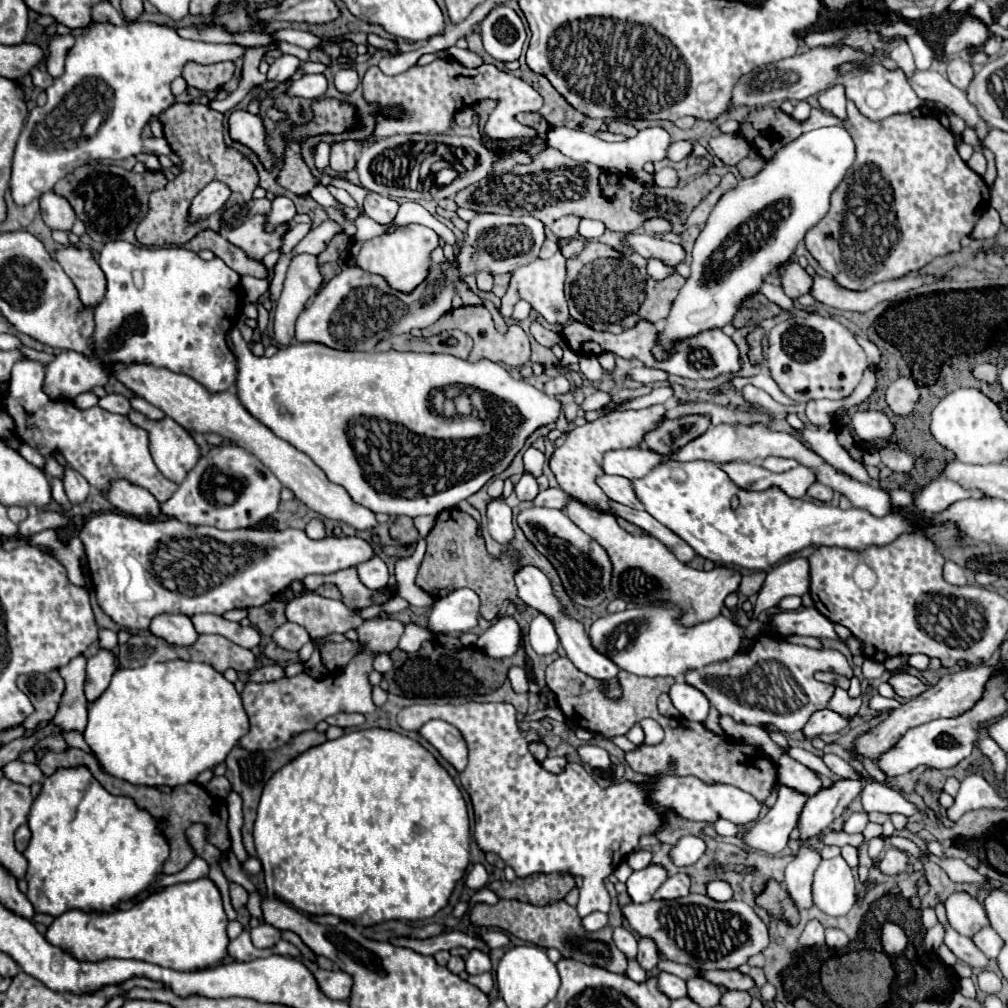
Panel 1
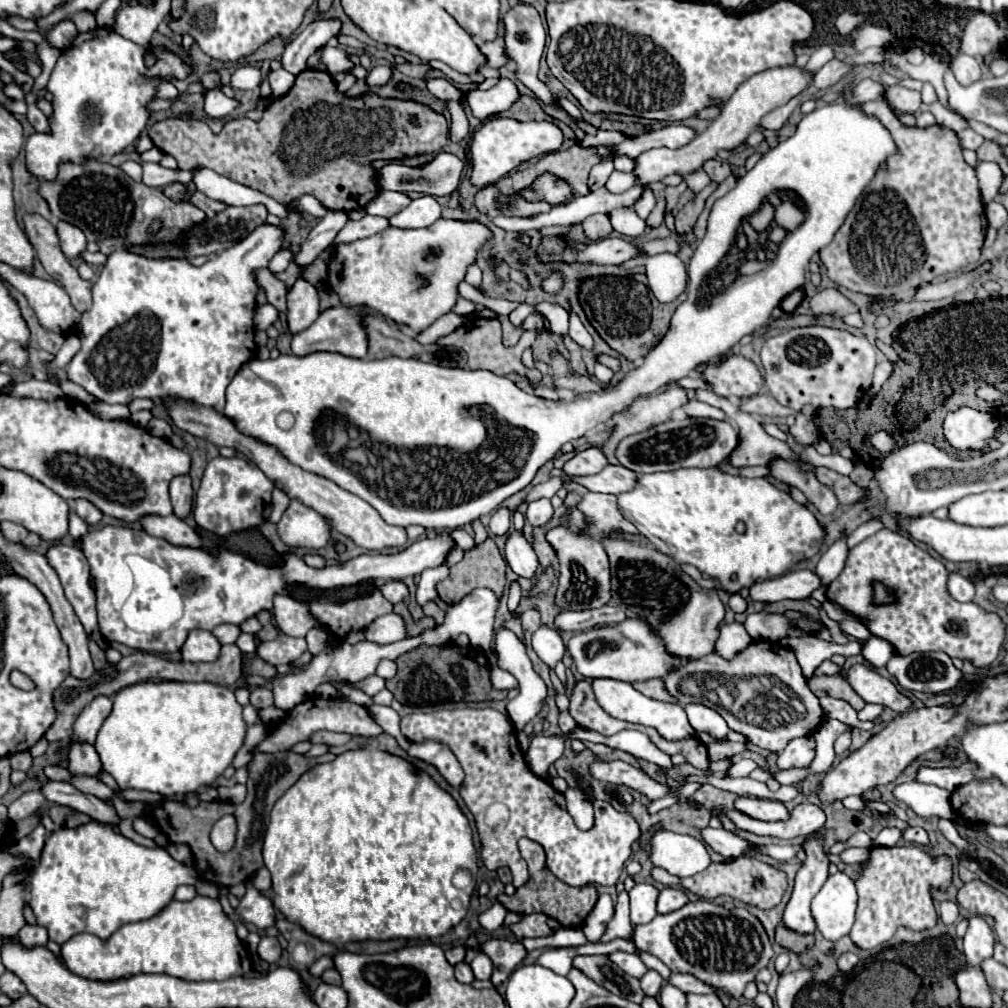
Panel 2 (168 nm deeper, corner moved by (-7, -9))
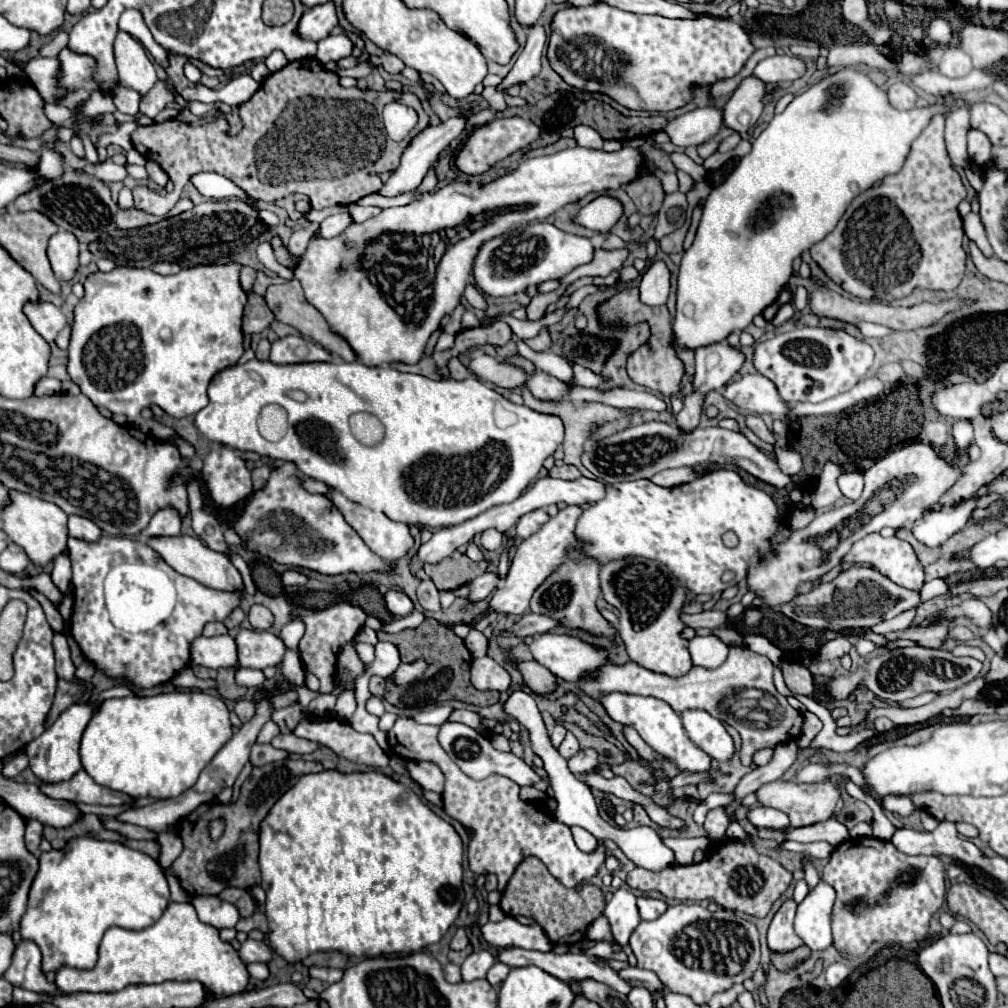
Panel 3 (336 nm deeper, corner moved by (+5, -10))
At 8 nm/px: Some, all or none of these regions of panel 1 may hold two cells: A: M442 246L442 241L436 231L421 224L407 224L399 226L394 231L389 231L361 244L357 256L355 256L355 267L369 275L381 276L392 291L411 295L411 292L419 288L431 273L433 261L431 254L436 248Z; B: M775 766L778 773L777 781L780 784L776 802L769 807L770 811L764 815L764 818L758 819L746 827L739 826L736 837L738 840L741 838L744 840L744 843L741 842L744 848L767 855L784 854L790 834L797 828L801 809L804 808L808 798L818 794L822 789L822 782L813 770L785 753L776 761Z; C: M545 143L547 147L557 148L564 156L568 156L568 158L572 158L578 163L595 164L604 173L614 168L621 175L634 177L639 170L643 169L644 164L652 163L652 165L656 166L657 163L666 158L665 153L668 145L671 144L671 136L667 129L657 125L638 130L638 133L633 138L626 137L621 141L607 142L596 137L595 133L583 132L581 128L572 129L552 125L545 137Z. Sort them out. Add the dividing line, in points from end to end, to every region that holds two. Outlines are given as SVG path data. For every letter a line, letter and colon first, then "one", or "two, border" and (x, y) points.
A: one
B: two, border (780, 785), (783, 784), (808, 797)
C: one

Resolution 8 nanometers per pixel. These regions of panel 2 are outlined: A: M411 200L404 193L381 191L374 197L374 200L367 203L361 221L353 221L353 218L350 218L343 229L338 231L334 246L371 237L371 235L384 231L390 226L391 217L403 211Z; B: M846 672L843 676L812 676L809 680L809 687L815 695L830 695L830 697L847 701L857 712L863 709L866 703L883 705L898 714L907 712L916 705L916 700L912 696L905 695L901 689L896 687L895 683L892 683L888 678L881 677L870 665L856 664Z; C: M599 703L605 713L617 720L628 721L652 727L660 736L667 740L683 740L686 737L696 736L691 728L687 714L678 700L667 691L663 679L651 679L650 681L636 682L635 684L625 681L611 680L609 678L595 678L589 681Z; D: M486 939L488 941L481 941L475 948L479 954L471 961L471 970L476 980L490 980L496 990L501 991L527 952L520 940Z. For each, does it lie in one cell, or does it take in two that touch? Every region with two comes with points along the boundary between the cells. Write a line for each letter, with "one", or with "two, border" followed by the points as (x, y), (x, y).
A: two, border (363, 213), (384, 216), (389, 220)
B: two, border (843, 676), (844, 680), (866, 702)
C: two, border (633, 684), (632, 686), (642, 694), (656, 700), (677, 704)
D: two, border (479, 952), (484, 952), (490, 958), (492, 963), (490, 979)

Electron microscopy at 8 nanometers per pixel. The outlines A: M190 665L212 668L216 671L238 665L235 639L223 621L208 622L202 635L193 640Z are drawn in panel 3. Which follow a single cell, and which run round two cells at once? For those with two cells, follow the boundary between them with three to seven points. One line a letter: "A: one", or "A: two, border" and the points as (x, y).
A: two, border (230, 633), (212, 636), (202, 635)

